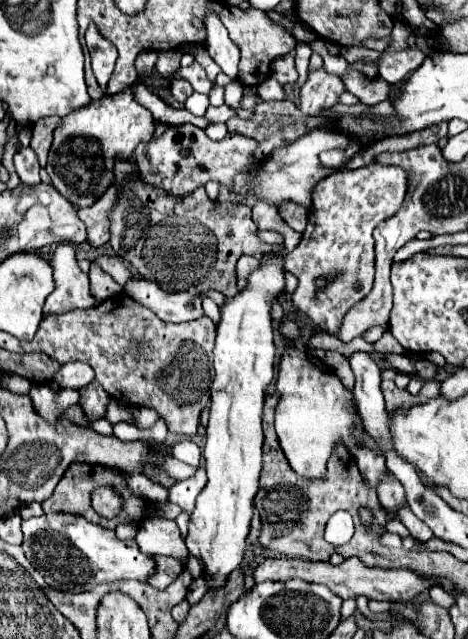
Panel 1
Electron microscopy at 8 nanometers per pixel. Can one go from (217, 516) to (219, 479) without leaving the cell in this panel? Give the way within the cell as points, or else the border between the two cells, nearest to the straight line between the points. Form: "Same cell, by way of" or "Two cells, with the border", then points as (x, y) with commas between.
Same cell, by way of (212, 498)

